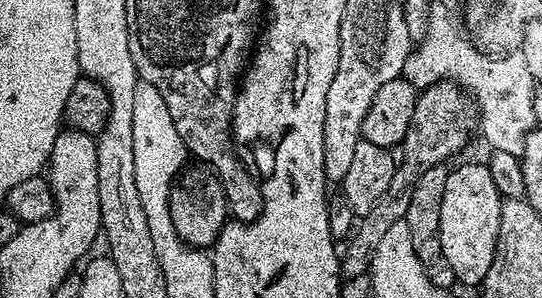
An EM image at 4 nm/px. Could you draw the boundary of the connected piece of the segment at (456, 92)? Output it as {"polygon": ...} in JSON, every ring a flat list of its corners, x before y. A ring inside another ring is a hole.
{"polygon":[[438,82,418,91,413,120,409,124,409,132,405,132,405,140,401,144,405,152,405,160,395,164,393,180,389,180,389,188,385,188,381,200,373,204,368,214,362,215,354,227,353,233,346,239,341,250,341,274,344,279,367,274,371,261,381,245,381,240,395,222,402,222,409,212,409,204,413,201,413,188,417,188,417,180,429,172,429,168,450,163,454,154,459,154,467,146,471,138,471,129,475,130,480,121,480,109,475,99,456,82]]}

